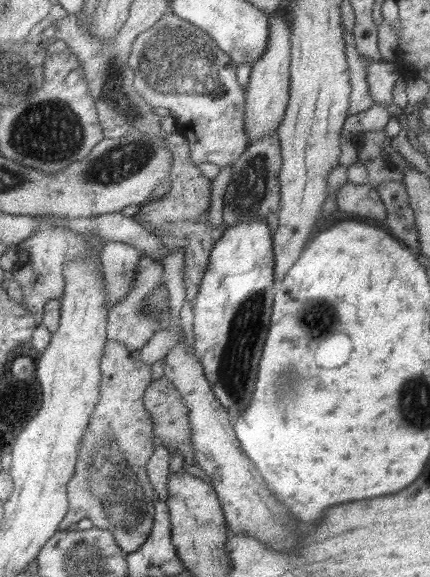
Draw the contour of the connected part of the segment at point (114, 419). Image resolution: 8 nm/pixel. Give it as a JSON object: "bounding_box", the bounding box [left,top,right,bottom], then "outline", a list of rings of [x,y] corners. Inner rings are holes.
{"bounding_box":[58,340,155,554],"outline":[[[107,340],[99,367],[99,400],[88,416],[88,426],[78,446],[74,474],[66,484],[69,505],[58,530],[89,518],[94,527],[112,534],[124,554],[135,553],[151,532],[155,503],[146,474],[146,464],[154,449],[152,420],[142,407],[142,394],[151,381],[151,365],[139,359],[139,350],[130,350],[121,342]]]}

